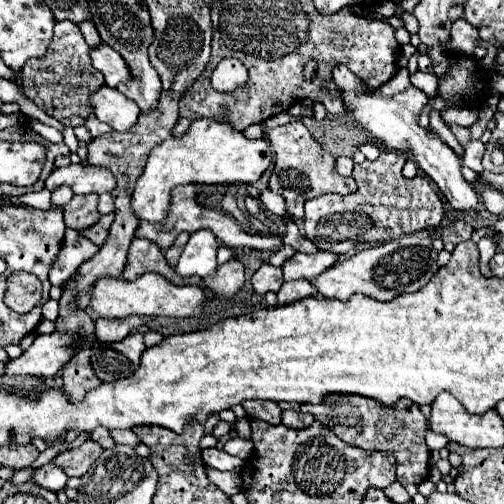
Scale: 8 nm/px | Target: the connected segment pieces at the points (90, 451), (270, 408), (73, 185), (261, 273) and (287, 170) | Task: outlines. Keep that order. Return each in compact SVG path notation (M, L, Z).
M89 438L79 448L61 452L55 458L55 462L65 470L67 476L83 476L95 464L95 460L101 456L101 452L103 452L103 448Z
M247 400L243 406L245 406L249 418L259 418L259 420L265 420L269 424L279 424L281 422L281 408L275 402Z
M71 164L67 168L55 168L45 180L45 188L51 192L61 186L69 186L75 194L103 194L115 188L115 178L107 168Z
M263 264L251 278L251 284L253 284L253 290L257 294L267 294L269 290L271 292L279 292L281 284L283 284L283 276L281 276L281 268L275 268L271 264Z
M293 120L285 126L267 130L267 138L271 140L271 146L275 152L275 168L269 178L269 190L285 198L285 208L291 220L303 220L305 200L311 200L325 192L337 192L345 196L357 190L357 184L353 178L343 178L335 172L335 158L311 138L309 130L301 124L301 120Z

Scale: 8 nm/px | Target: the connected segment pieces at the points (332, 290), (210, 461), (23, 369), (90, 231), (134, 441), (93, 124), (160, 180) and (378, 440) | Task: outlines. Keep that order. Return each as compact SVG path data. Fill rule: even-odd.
M419 232L419 234L391 240L377 248L363 250L351 256L349 260L331 266L319 278L311 280L311 284L325 298L347 300L353 294L361 292L375 300L393 300L399 294L421 290L431 280L431 276L435 276L435 272L439 272L437 250L431 246L431 236L425 232Z
M207 448L203 450L203 462L211 468L217 468L217 470L233 470L233 472L239 472L243 468L243 460L235 458L235 456L227 456L227 452L219 450L219 448Z
M53 332L49 336L37 336L35 342L15 360L7 362L7 376L31 376L39 380L51 380L57 376L63 364L71 358L67 346L73 342L71 334Z
M105 214L105 216L101 216L99 218L99 222L97 224L93 224L93 228L87 228L87 230L83 230L83 232L79 232L81 236L87 236L93 244L103 244L105 242L105 238L107 238L107 232L109 232L109 226L111 226L111 222L113 222L113 214Z
M111 430L111 436L115 436L113 440L115 440L117 444L127 444L127 446L131 446L131 448L137 448L137 446L141 444L139 436L137 436L133 430Z
M93 114L87 118L85 126L89 128L89 132L91 132L91 136L93 136L93 138L99 138L99 136L103 136L103 134L107 134L107 132L111 132L111 130L113 130L111 126L107 126L107 124L99 122L99 120L97 120Z
M209 118L195 120L189 128L189 132L183 138L169 138L163 144L159 144L147 158L145 170L139 176L133 196L131 196L131 208L139 220L147 222L163 222L167 218L167 210L171 210L171 190L175 186L185 184L235 184L245 182L251 184L261 178L261 174L271 164L271 148L265 140L247 140L241 132L233 130L227 122L215 122Z
M329 396L323 404L303 404L301 412L309 412L321 424L327 424L341 440L359 446L363 450L385 450L397 460L397 480L407 484L421 484L429 474L429 446L425 444L427 418L421 414L419 406L411 400L399 400L393 406L377 404L363 396Z

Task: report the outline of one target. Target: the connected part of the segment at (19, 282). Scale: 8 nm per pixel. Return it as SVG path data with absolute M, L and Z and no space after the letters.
M15 272L8 277L7 284L5 302L11 310L19 314L29 312L35 306L35 302L41 300L41 280L33 274Z

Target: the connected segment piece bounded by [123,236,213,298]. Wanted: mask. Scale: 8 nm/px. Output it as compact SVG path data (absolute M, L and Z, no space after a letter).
M133 238L131 246L129 246L129 254L127 254L127 264L125 264L125 270L123 270L123 280L135 280L139 276L143 276L145 272L157 272L161 276L165 276L171 284L195 284L195 286L201 286L207 294L207 298L213 296L213 292L209 292L209 288L205 288L203 280L193 276L193 278L179 278L175 274L175 270L167 264L163 252L149 240L143 240L143 238Z

